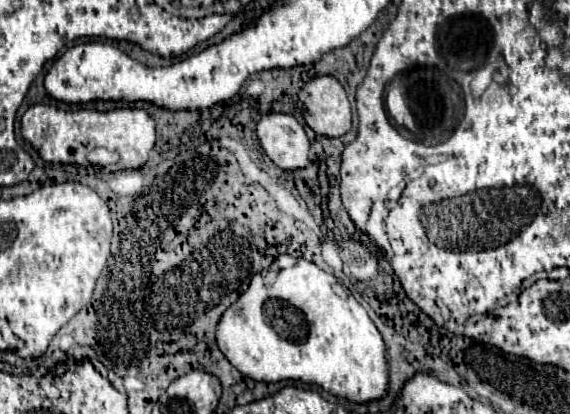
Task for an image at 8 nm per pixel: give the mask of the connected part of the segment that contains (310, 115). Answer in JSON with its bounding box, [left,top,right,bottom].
[298,75,352,137]

